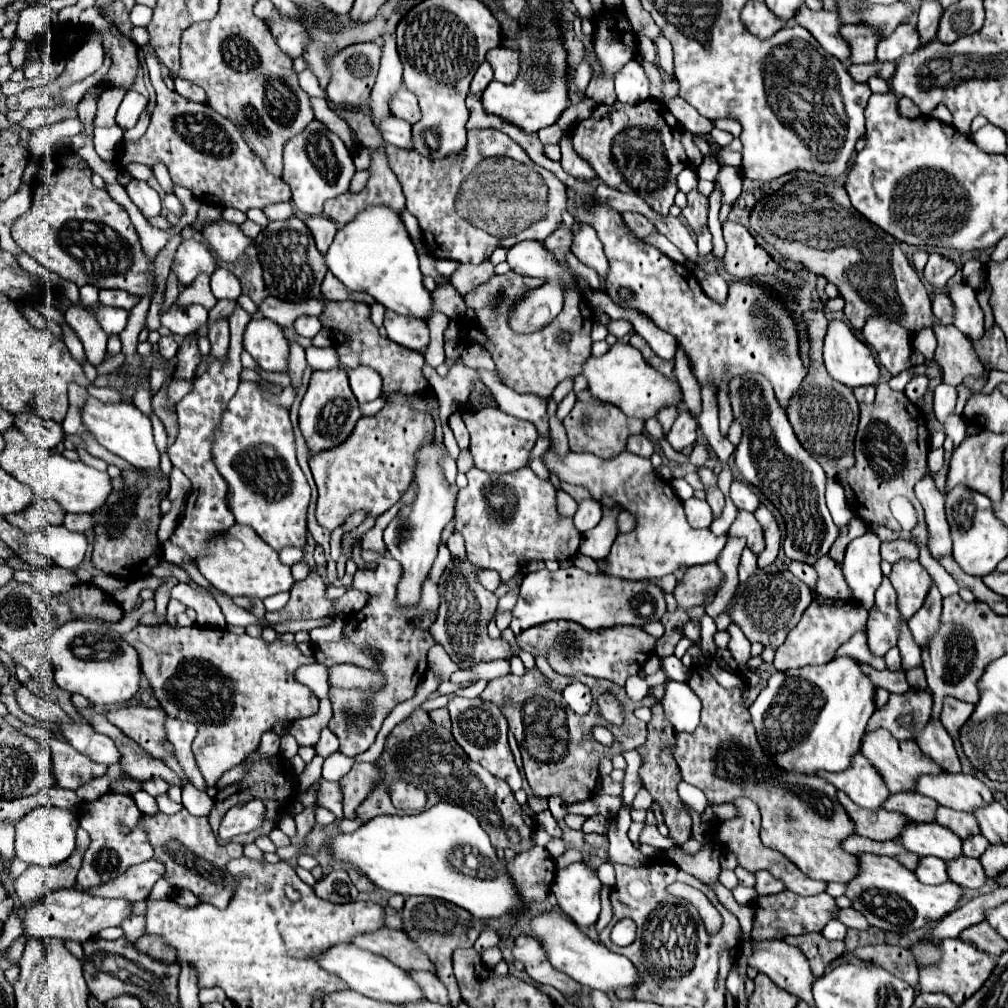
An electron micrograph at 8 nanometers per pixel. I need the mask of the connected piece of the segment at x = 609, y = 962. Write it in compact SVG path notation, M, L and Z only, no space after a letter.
M558 913L532 915L532 931L542 941L550 963L558 971L564 971L574 981L584 985L586 989L598 989L602 993L614 993L616 989L622 989L622 987L636 989L640 985L640 971L634 967L634 963L628 957L612 953L604 945L592 941L568 917L558 915Z

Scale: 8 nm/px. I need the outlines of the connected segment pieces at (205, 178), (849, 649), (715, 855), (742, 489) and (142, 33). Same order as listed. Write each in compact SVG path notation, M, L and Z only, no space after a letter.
M150 53L144 55L158 101L148 131L136 141L122 141L116 155L118 169L126 171L128 163L142 163L150 169L156 163L164 163L174 185L190 189L200 203L218 205L220 209L234 207L246 213L252 207L264 209L270 203L290 201L288 185L282 179L274 179L264 165L260 165L260 159L244 145L236 125L220 117L214 109L208 109L208 105L188 101L176 91L170 91L160 77L158 59Z
M859 631L852 636L852 638L843 644L835 653L834 658L849 655L856 658L862 663L869 664L875 669L882 671L886 669L884 658L872 655L867 647L867 632Z
M714 841L702 845L702 849L696 855L684 853L678 845L670 847L666 853L668 853L670 861L674 865L678 865L678 869L682 869L684 873L696 877L704 885L718 883L718 877L720 877L720 871L722 871L720 861L718 861L720 855L722 855L722 847L716 845Z
M732 481L730 497L732 497L732 501L734 501L734 505L736 505L738 509L756 511L758 505L760 505L760 499L758 499L754 487L748 485L748 483L744 483L744 481Z
M133 27L130 39L138 46L144 47L149 44L150 36L144 27Z

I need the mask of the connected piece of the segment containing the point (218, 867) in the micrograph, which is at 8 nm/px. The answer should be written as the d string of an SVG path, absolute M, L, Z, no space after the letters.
M186 809L174 813L174 815L144 815L140 819L140 827L146 831L148 841L154 849L154 859L164 863L166 873L164 879L174 889L188 889L196 897L200 897L204 903L212 903L220 909L224 909L236 889L234 877L226 871L226 863L232 859L238 859L242 855L240 843L228 843L220 845L210 829L208 817L194 817Z

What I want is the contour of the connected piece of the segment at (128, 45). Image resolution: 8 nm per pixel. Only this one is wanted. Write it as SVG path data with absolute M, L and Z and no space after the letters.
M104 35L102 37L102 47L110 51L112 55L112 65L106 77L102 79L104 85L108 87L122 87L130 89L136 79L136 71L140 67L138 61L138 47L126 37L126 35Z

